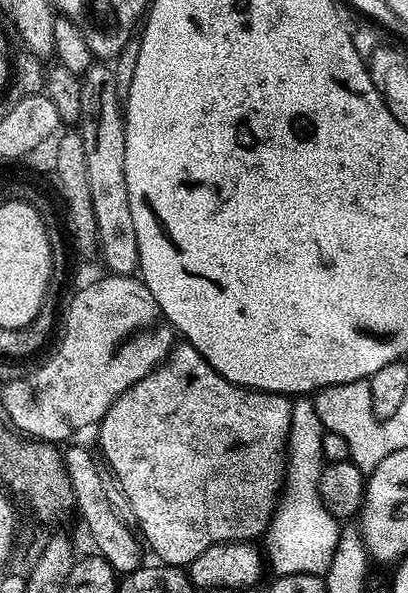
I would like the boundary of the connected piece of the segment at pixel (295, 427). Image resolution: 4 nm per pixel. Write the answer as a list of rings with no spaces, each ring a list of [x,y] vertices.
[[[294,399],[283,487],[277,508],[263,533],[263,552],[268,567],[270,564],[277,576],[296,572],[324,576],[331,566],[335,546],[343,535],[342,525],[331,514],[331,510],[323,506],[323,498],[319,494],[319,478],[327,463],[323,454],[324,433],[325,427],[312,399]]]

